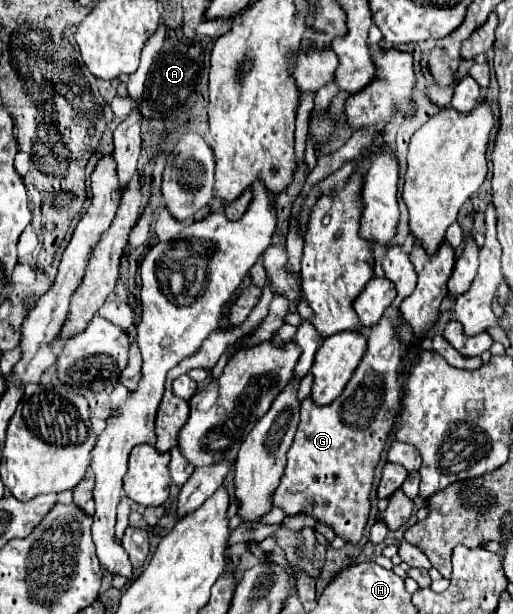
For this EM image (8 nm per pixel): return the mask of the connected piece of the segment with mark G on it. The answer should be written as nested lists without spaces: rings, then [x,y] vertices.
[[[399,246],[387,250],[387,254],[383,258],[383,270],[385,270],[385,278],[389,278],[395,284],[397,298],[385,310],[381,322],[369,330],[365,358],[361,360],[359,368],[353,372],[345,390],[329,406],[317,406],[311,396],[307,396],[301,402],[301,422],[299,422],[295,440],[293,440],[289,454],[287,454],[285,474],[281,476],[281,482],[271,498],[273,506],[281,508],[287,516],[297,516],[297,514],[313,516],[317,522],[331,526],[335,530],[335,534],[341,536],[345,542],[353,542],[353,544],[361,542],[361,538],[363,538],[363,532],[365,532],[365,526],[369,520],[369,512],[371,512],[369,496],[373,490],[375,468],[387,448],[389,434],[391,434],[395,420],[401,412],[403,344],[397,334],[397,328],[403,324],[403,318],[401,318],[399,306],[413,292],[415,282],[417,282],[417,274],[413,270],[413,264],[411,264],[409,256],[403,252],[403,248],[399,248]]]

